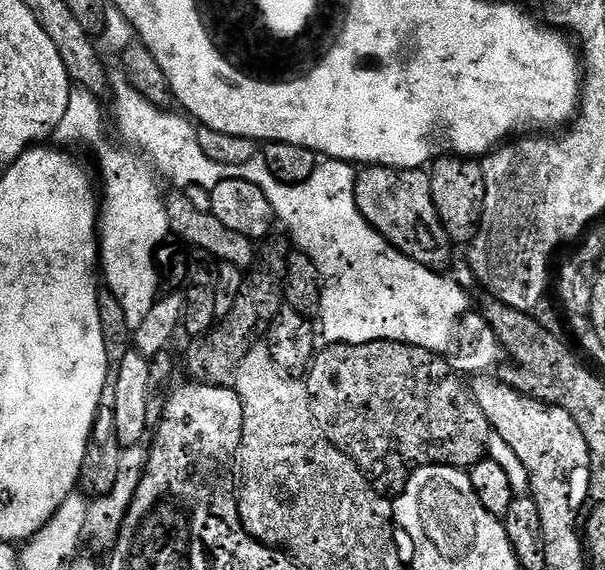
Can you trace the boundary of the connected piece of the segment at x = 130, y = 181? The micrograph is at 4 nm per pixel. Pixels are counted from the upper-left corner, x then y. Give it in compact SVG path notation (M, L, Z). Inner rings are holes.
M123 83L118 85L114 89L114 117L118 120L118 133L135 149L138 153L133 153L130 149L113 149L110 146L110 141L106 138L106 125L102 122L102 113L98 110L98 105L94 102L95 94L91 90L84 89L81 87L75 88L71 92L70 98L68 99L68 111L64 111L64 119L60 122L56 130L57 140L62 140L61 144L66 147L74 147L70 145L87 145L88 148L94 149L94 153L98 156L98 165L102 168L102 185L100 181L100 273L104 278L104 285L109 292L116 295L116 299L120 299L120 307L124 307L124 319L128 323L128 327L133 331L136 327L140 327L140 323L144 323L144 318L148 316L148 311L152 311L154 302L159 300L160 292L160 269L156 264L156 254L159 252L158 244L161 243L165 237L171 236L170 231L170 216L166 210L165 200L160 196L158 198L158 181L154 178L154 169L146 161L151 161L168 180L174 184L179 190L185 191L190 188L191 185L199 185L202 189L208 189L213 191L216 186L221 183L224 179L244 179L248 183L256 183L260 187L260 191L264 191L264 195L268 195L268 203L272 203L274 208L274 216L279 222L282 221L286 224L286 229L291 233L289 236L292 238L293 244L297 246L301 252L306 253L316 263L316 267L320 271L322 280L324 282L324 288L322 291L322 312L320 314L320 333L327 338L327 342L336 345L359 345L360 343L372 343L373 341L403 341L409 345L415 345L416 347L424 347L430 349L434 353L445 354L455 344L456 341L456 330L459 328L460 322L463 317L469 312L471 308L470 301L467 293L457 285L450 277L442 277L441 272L424 267L420 263L416 263L411 257L405 257L400 250L395 249L390 242L385 241L378 232L371 227L361 211L358 210L358 204L354 198L354 180L356 178L356 169L353 164L349 161L335 161L333 159L323 160L316 167L316 171L312 171L312 175L304 183L299 185L286 185L280 179L276 179L272 175L272 171L266 165L265 160L255 159L244 163L243 165L225 165L224 163L212 163L212 159L208 159L208 155L204 155L203 148L200 147L200 139L198 138L199 126L195 124L189 116L183 115L181 112L170 113L169 108L159 107L153 105L144 95L140 95L140 91L136 91L133 86L129 83Z

